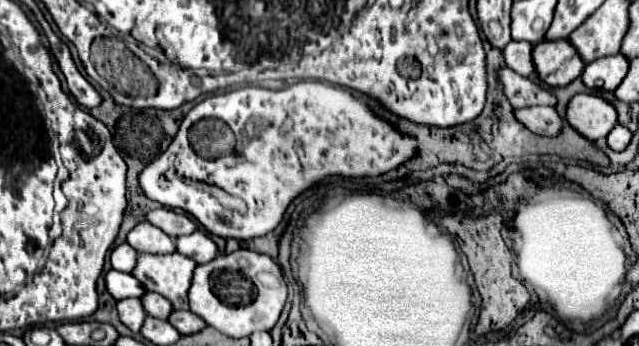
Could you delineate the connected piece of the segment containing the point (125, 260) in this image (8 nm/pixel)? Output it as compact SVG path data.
M127 242L117 246L113 252L111 252L111 266L115 270L121 270L121 272L131 272L135 268L135 262L137 262L137 250L131 248Z

